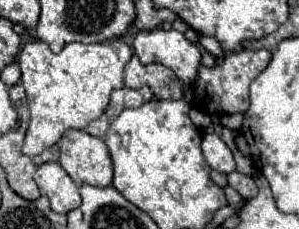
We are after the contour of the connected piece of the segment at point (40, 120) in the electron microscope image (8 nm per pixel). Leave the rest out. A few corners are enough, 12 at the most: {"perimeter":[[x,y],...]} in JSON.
{"perimeter":[[120,39],[18,55],[26,155],[98,119],[134,55]]}

